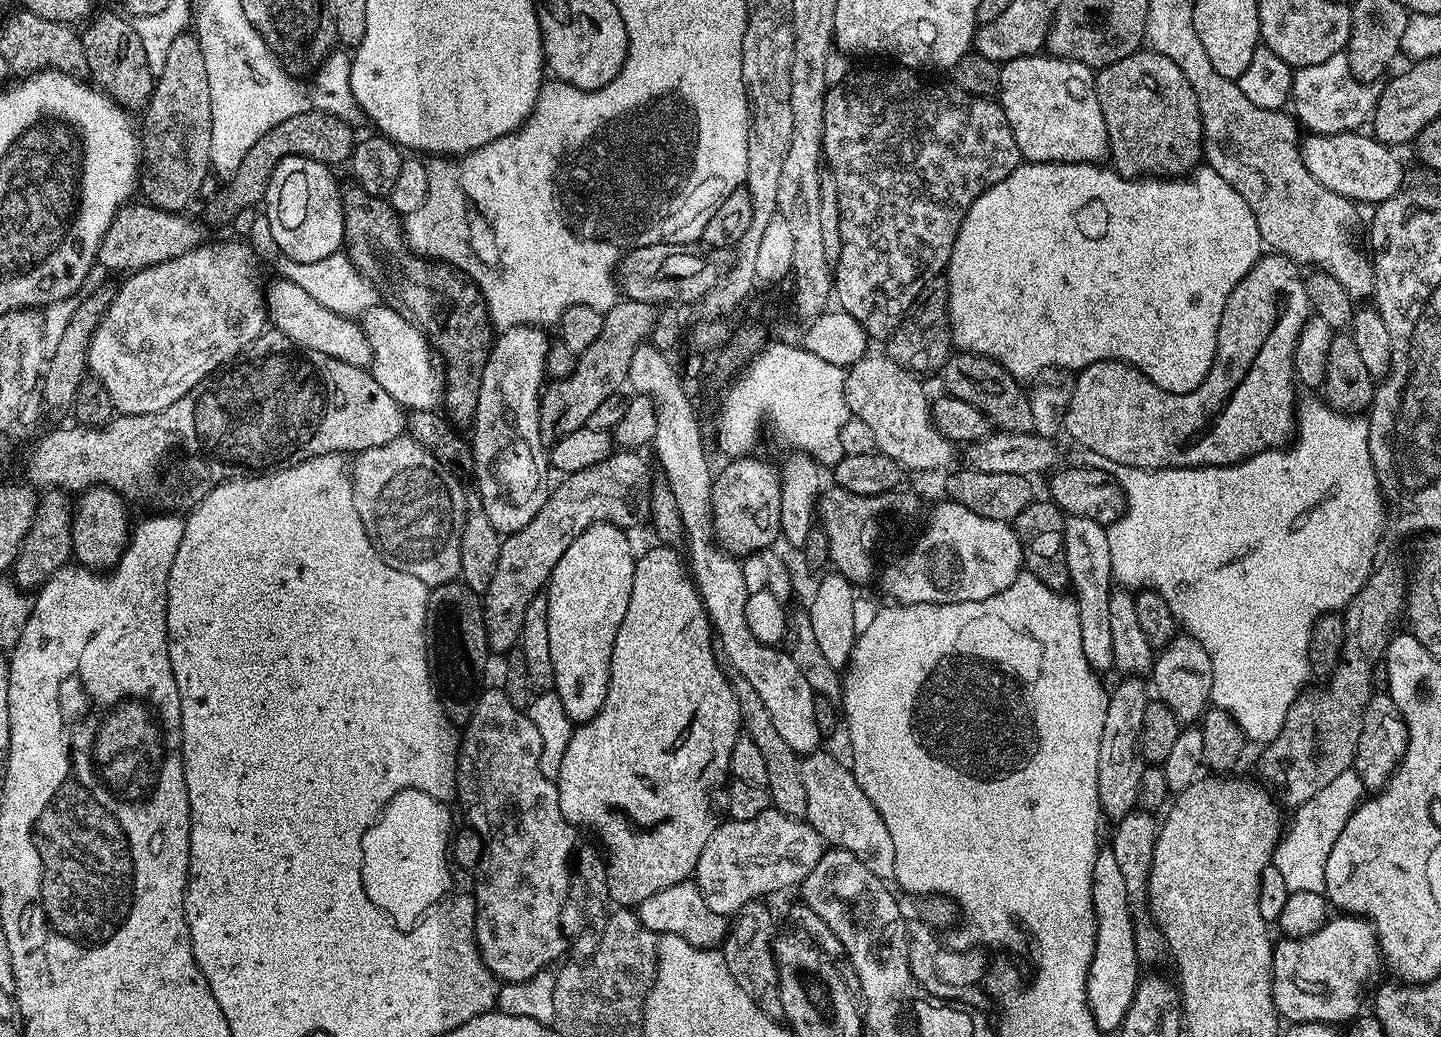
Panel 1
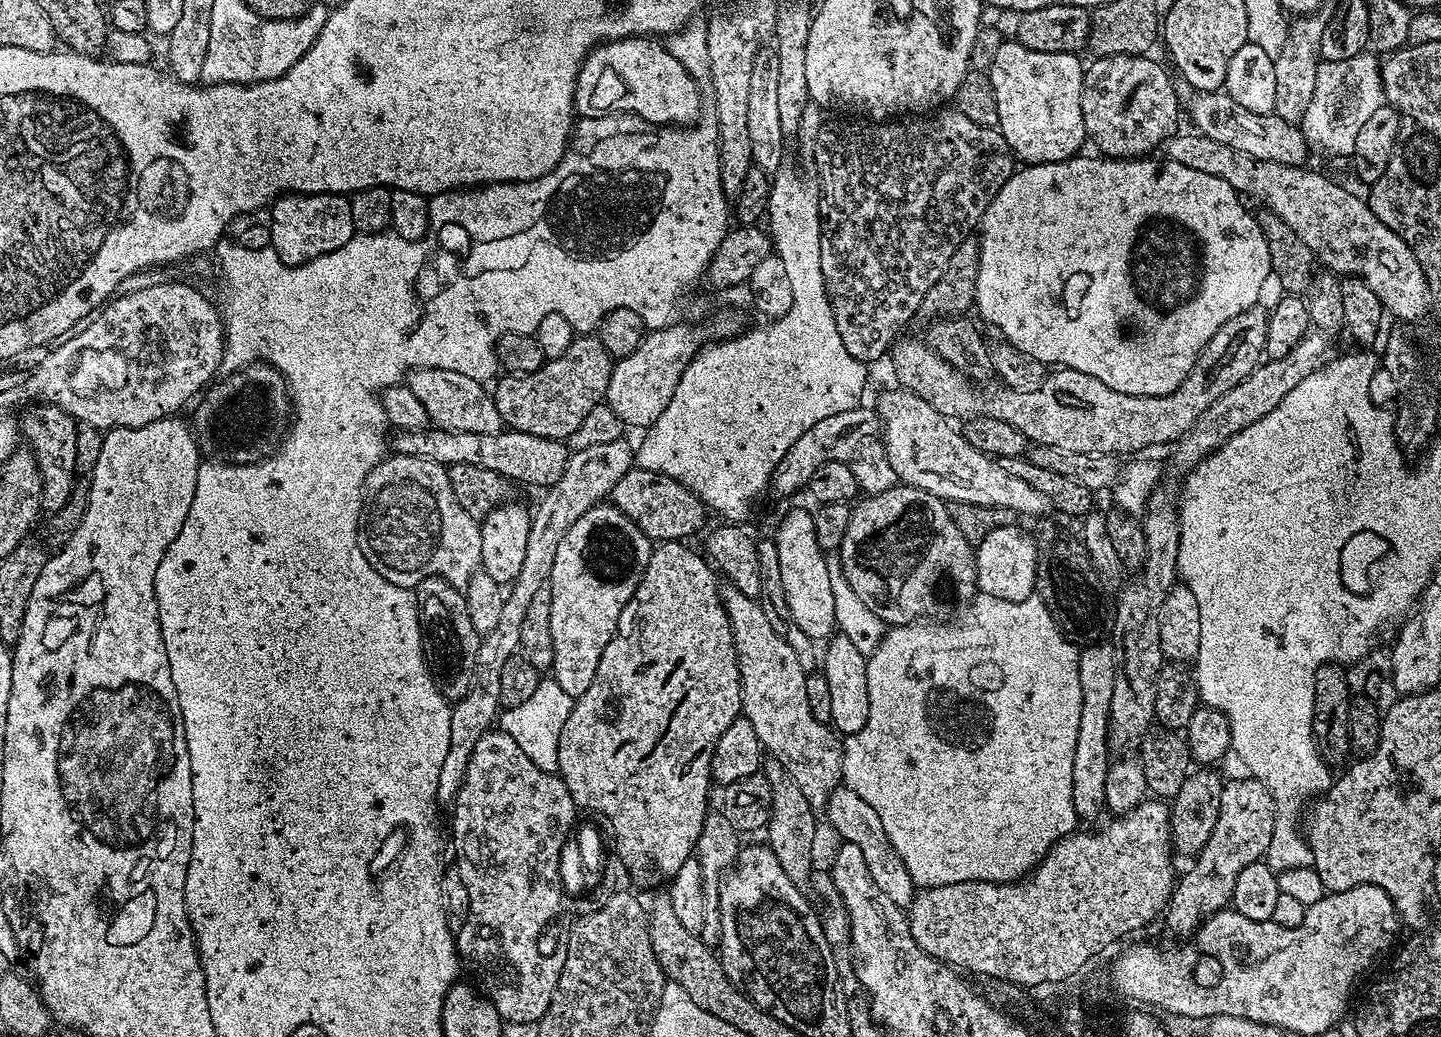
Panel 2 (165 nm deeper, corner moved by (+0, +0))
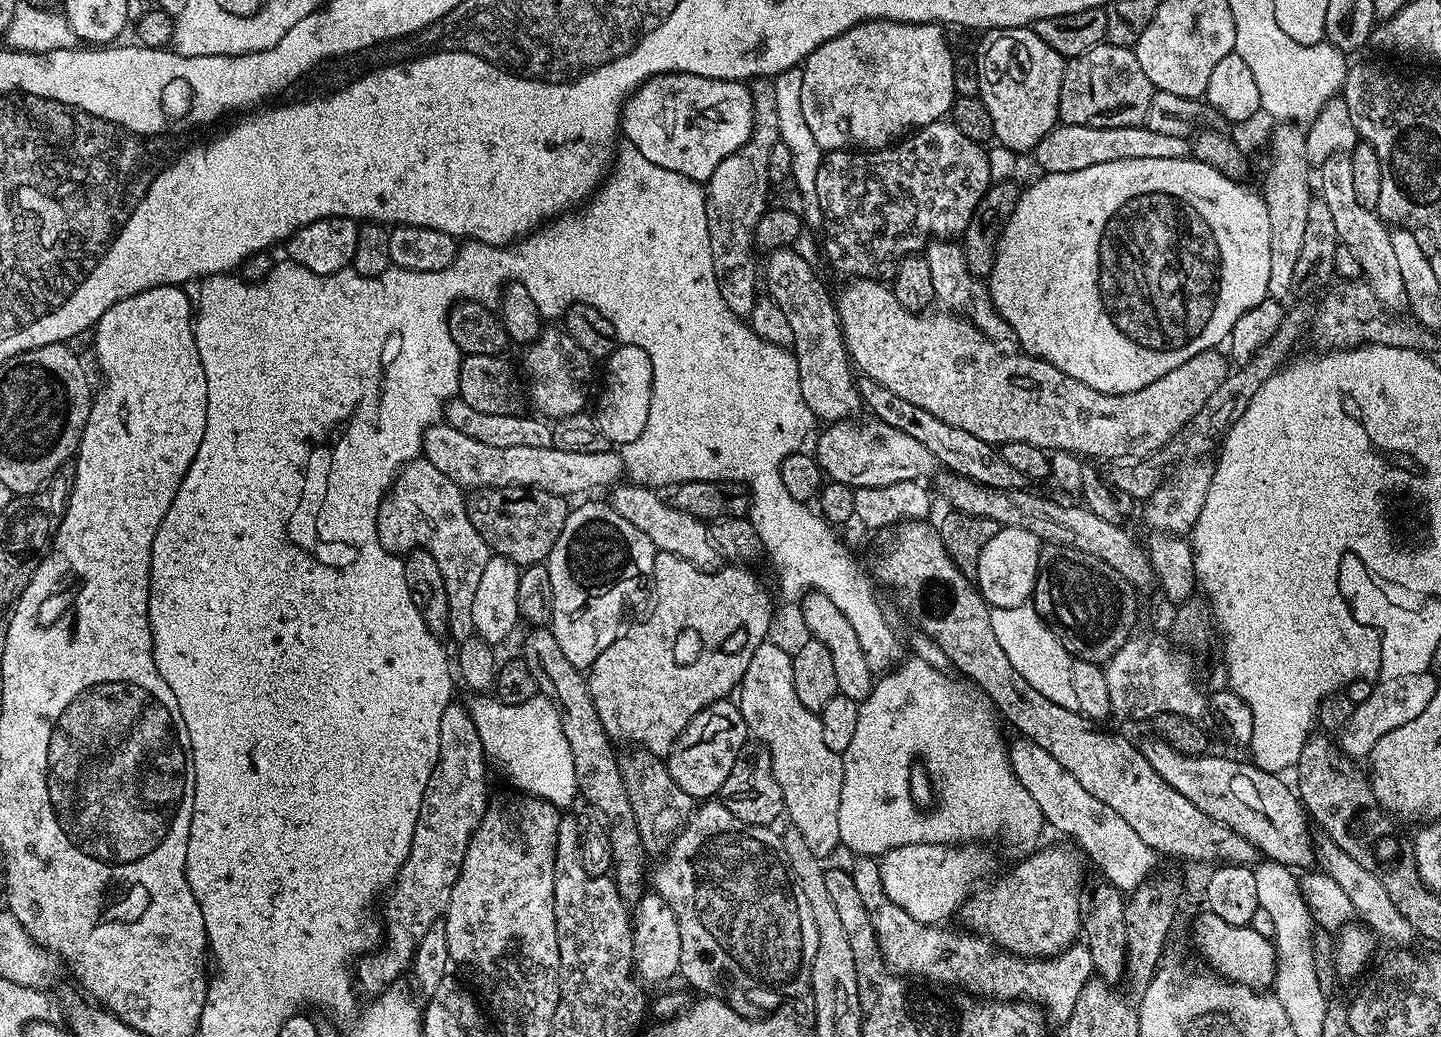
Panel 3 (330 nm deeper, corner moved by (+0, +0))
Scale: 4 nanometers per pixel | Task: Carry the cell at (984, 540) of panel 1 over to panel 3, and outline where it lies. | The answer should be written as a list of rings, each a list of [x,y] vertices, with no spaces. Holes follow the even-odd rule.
[[[1001,527],[1000,532],[986,542],[974,573],[974,583],[985,604],[996,610],[1016,610],[1029,603],[1036,585],[1041,547],[1042,541],[1037,536],[1021,528]]]

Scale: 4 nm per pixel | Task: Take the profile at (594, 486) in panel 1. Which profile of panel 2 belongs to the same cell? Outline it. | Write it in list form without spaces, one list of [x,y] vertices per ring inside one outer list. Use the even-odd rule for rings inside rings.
[[[633,467],[622,478],[618,478],[618,486],[614,486],[610,497],[616,505],[642,534],[646,534],[653,542],[666,540],[687,541],[704,524],[704,519],[710,516],[709,509],[704,507],[694,493],[682,482],[670,478],[666,474],[658,474],[654,470],[642,470]]]

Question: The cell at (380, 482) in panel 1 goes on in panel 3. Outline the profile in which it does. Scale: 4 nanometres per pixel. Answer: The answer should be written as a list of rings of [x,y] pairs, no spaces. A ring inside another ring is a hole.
[[[423,458],[411,460],[405,464],[396,476],[384,501],[380,503],[380,513],[376,516],[378,538],[386,550],[397,554],[407,554],[414,548],[424,548],[434,554],[434,562],[438,562],[438,570],[442,570],[442,582],[446,582],[446,598],[448,599],[448,630],[447,635],[453,636],[456,642],[473,639],[474,636],[474,597],[478,591],[478,581],[482,578],[482,570],[486,570],[486,562],[490,549],[474,530],[474,522],[468,520],[468,505],[465,493],[438,466],[434,466]]]

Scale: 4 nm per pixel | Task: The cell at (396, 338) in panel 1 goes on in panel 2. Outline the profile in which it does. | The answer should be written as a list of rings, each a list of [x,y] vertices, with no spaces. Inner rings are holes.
[[[414,368],[408,373],[406,383],[408,391],[418,397],[422,406],[426,406],[426,414],[435,427],[470,434],[501,431],[502,421],[498,406],[492,401],[489,389],[481,381],[466,378],[466,374],[457,374],[449,368]]]

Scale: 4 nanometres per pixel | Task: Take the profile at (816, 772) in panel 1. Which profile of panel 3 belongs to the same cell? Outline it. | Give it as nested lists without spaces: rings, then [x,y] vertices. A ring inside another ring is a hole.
[[[979,843],[961,844],[953,846],[950,844],[911,844],[903,850],[885,852],[879,857],[880,876],[878,879],[879,891],[890,902],[894,902],[896,908],[901,908],[905,916],[914,918],[914,922],[923,924],[943,925],[957,913],[964,905],[965,900],[973,895],[972,883],[988,868],[988,860]]]

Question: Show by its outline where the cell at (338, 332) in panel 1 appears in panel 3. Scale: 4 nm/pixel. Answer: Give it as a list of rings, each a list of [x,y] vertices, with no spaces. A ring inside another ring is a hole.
[[[446,422],[432,425],[424,436],[423,459],[429,460],[462,490],[478,488],[537,488],[561,498],[573,498],[591,488],[611,489],[625,475],[619,451],[567,452],[542,446],[489,446],[454,430]]]

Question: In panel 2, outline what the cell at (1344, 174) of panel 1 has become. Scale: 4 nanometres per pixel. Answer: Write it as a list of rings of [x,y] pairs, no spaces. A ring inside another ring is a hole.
[[[1202,92],[1191,97],[1191,127],[1206,138],[1214,138],[1214,142],[1223,142],[1234,150],[1242,150],[1242,154],[1250,154],[1250,158],[1262,158],[1270,162],[1303,165],[1308,156],[1310,144],[1304,139],[1297,125],[1286,122],[1275,114],[1254,114],[1254,110],[1246,110],[1234,102],[1227,92]]]

